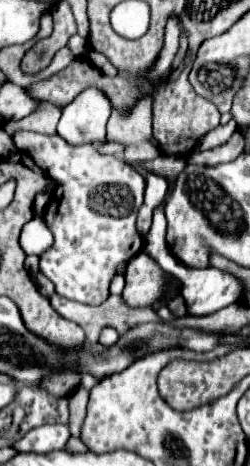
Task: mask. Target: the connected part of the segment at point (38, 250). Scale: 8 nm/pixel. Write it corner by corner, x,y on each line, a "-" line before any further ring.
43,218
29,220
21,230
21,248
27,254
41,256
53,244
53,236

